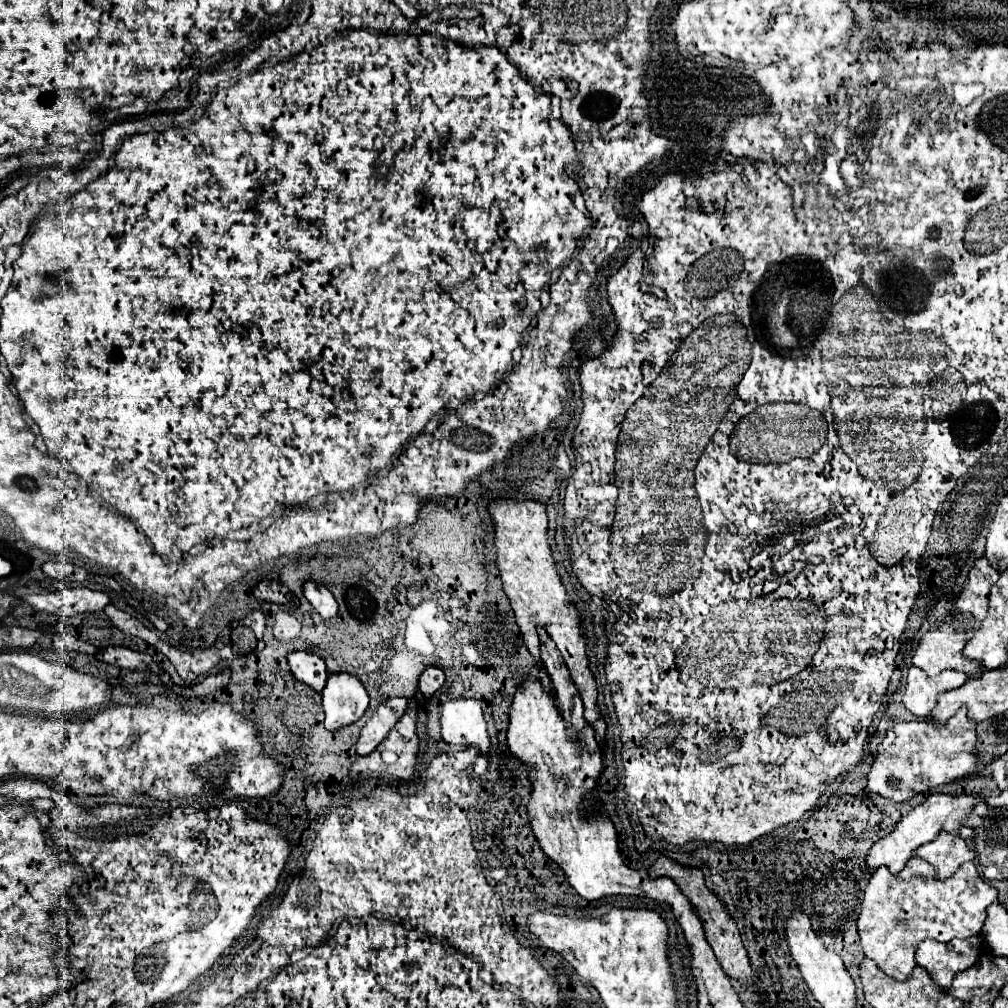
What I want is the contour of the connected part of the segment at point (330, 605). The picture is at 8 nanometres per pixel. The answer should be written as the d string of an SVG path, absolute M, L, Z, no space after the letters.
M306 582L304 584L304 596L322 618L330 620L330 618L338 616L336 598L332 596L332 592L328 588L324 588L320 584L314 584L314 582Z

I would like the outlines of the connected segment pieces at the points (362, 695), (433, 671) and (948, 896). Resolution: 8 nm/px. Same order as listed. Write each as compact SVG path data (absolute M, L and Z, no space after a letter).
M332 674L322 690L326 730L340 730L360 720L368 708L368 692L350 674Z
M428 666L428 668L422 672L422 676L420 676L418 688L420 688L420 692L422 692L426 698L430 698L434 692L438 692L438 690L444 686L444 682L446 682L444 672L442 672L440 668Z
M912 856L898 874L880 866L870 876L858 914L858 934L864 954L872 958L882 972L906 982L916 968L914 956L918 942L926 938L950 942L952 938L978 936L986 920L986 908L996 900L998 890L976 872L974 862L962 864L956 874L946 880L936 878L936 870L916 856Z

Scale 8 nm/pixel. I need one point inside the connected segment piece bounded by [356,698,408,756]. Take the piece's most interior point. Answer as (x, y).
(389, 713)

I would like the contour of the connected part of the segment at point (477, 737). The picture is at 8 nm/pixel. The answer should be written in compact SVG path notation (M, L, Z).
M472 698L444 702L442 706L442 738L448 744L472 744L482 756L490 758L490 736L482 704Z

